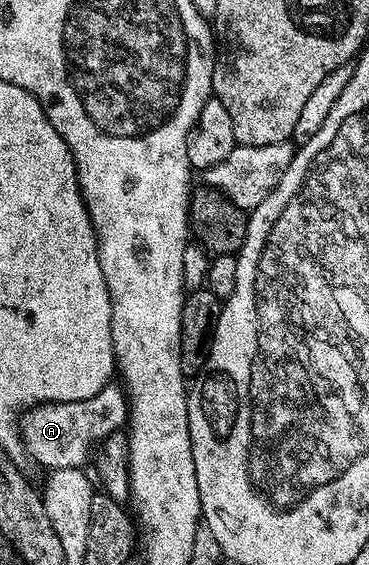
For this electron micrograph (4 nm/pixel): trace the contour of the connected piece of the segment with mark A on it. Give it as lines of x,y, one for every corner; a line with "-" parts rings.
112,383
104,387
93,399
84,401
45,401
35,403
22,410
23,418
19,421
19,441
23,449
39,465
44,465
44,470
53,469
77,469
84,466
87,457
87,446
93,441
103,437
110,438
124,428
127,424
129,406
124,393
118,384

